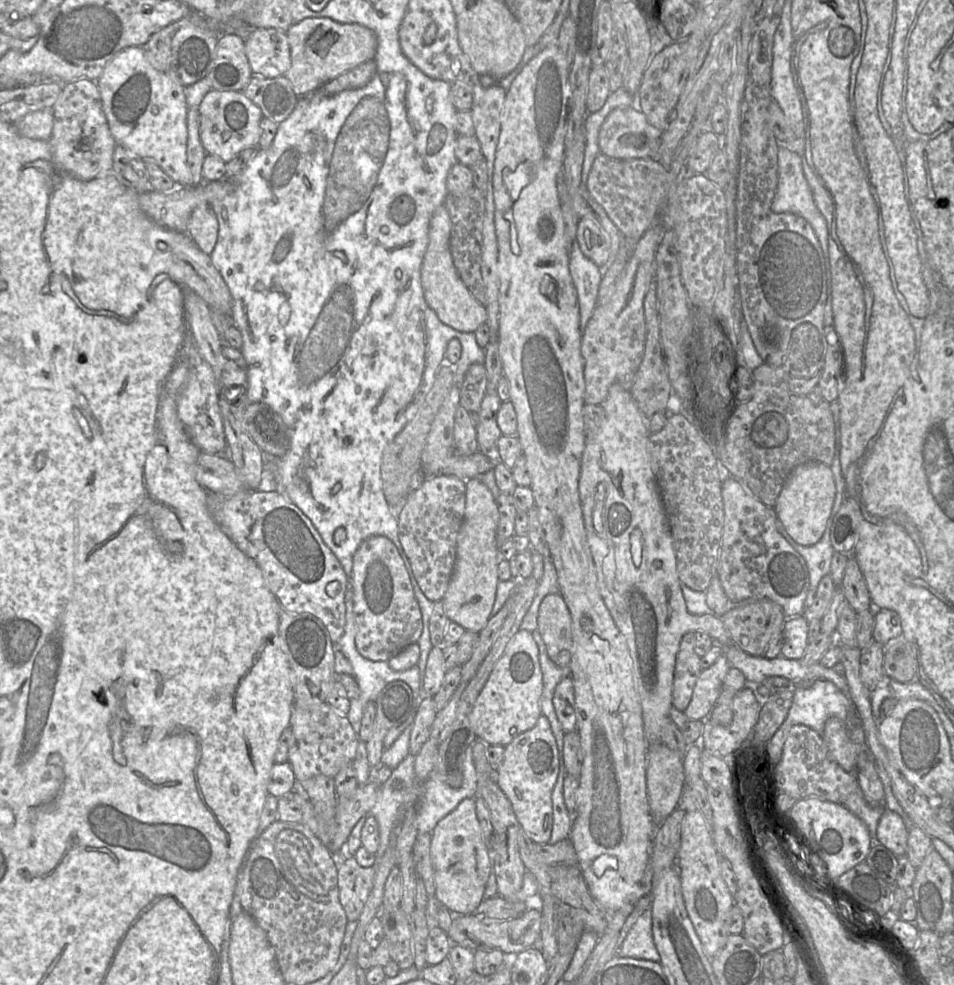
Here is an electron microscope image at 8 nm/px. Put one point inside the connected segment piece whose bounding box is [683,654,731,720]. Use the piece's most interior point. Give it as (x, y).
(707, 689)

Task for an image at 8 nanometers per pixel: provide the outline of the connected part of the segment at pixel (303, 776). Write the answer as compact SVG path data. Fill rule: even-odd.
M328 703L311 710L293 707L289 723L293 736L288 751L288 763L298 783L317 775L335 777L354 759L359 743L358 736L348 718L338 714Z

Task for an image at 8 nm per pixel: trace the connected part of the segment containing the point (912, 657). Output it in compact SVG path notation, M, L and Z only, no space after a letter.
M903 637L893 639L884 645L885 675L900 683L917 683L918 669L918 652L915 645Z

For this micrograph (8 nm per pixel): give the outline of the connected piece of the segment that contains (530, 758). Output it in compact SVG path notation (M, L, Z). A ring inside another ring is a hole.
M541 715L533 728L505 746L504 757L494 778L512 804L520 827L535 843L549 843L553 828L552 791L560 770L557 742L548 719Z

